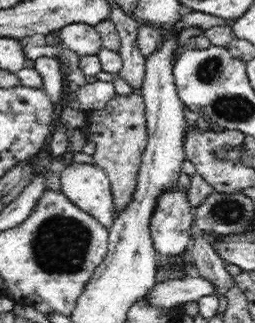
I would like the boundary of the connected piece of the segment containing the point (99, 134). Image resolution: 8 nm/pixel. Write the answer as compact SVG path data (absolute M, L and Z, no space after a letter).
M140 94L127 96L116 95L106 102L101 109L89 110L87 126L91 140L96 144L93 159L111 182L111 192L114 196L114 213L118 215L132 203L134 191L137 189L138 173L142 167L142 158L146 150L148 137L145 101Z

